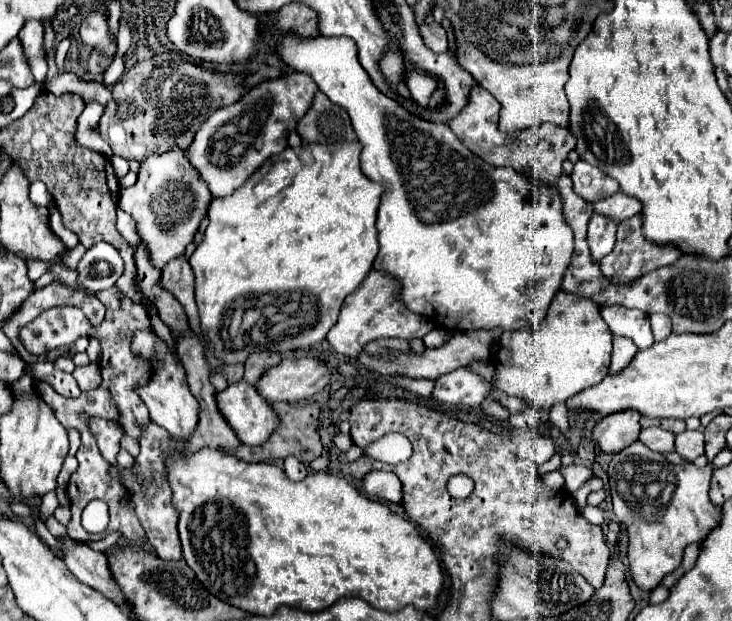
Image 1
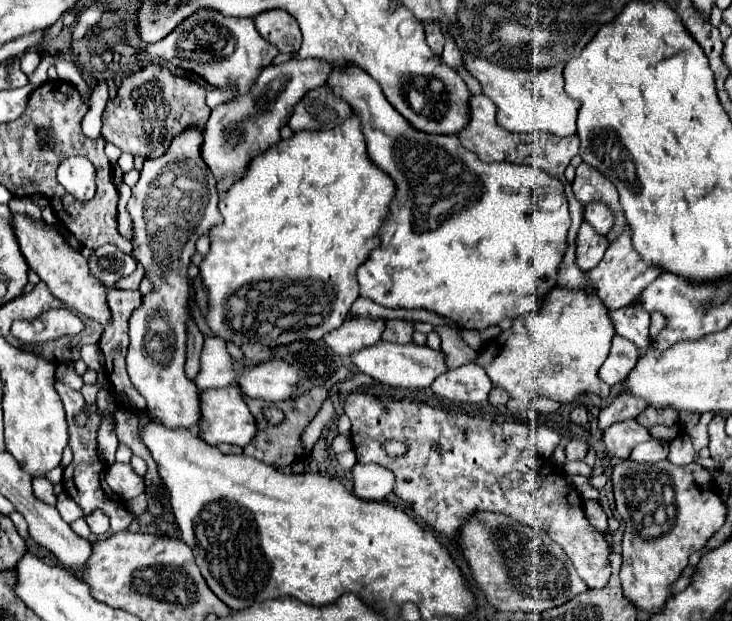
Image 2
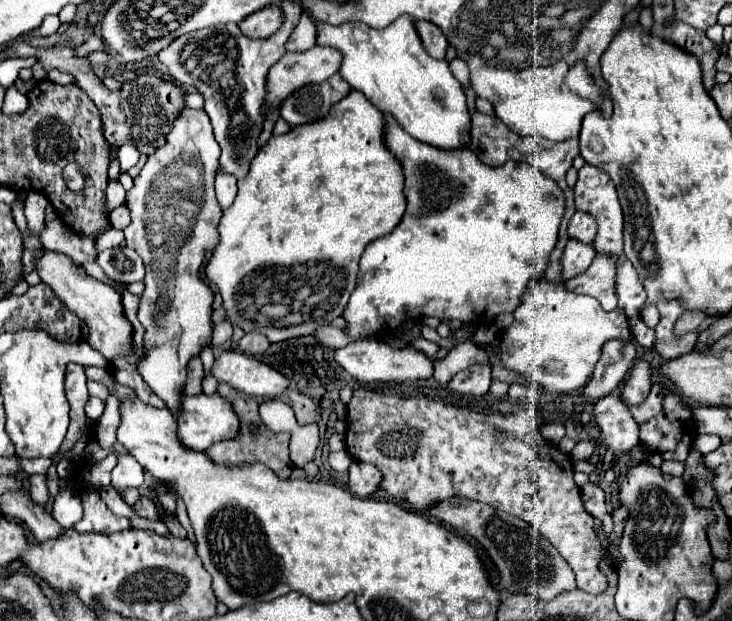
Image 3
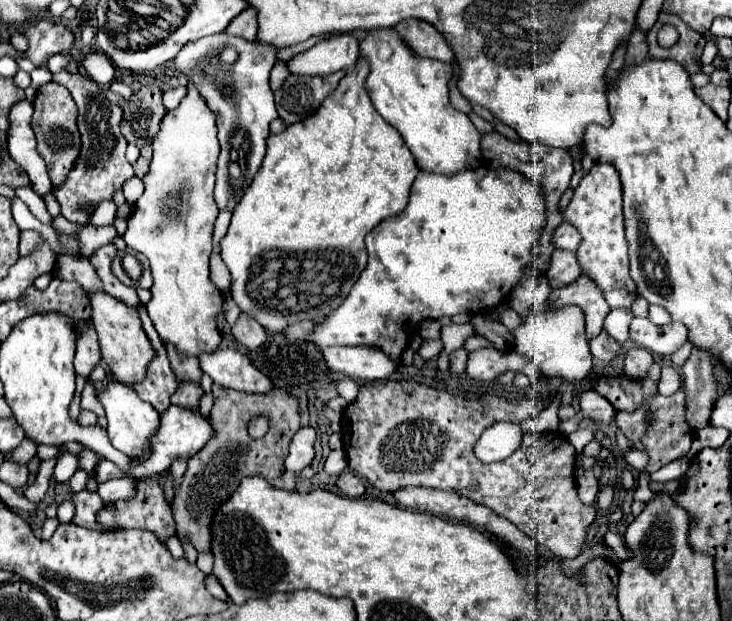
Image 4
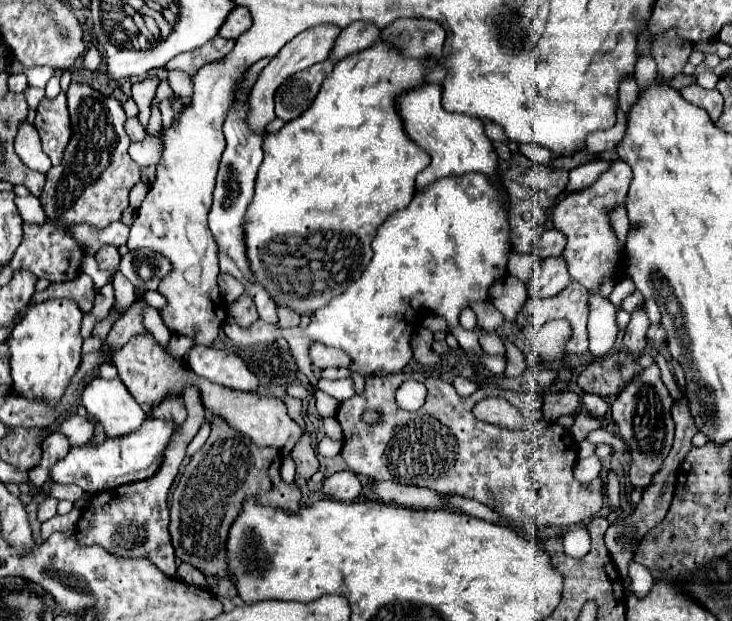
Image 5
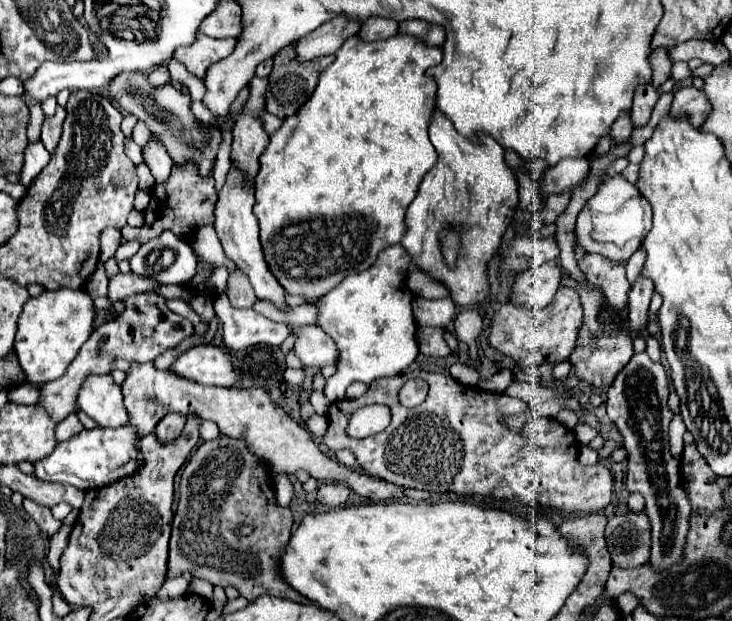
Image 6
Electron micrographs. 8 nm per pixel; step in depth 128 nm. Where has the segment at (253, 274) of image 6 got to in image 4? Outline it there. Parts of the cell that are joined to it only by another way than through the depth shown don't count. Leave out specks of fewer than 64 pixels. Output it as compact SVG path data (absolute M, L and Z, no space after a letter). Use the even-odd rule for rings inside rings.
M226 32L204 36L196 42L186 44L176 56L178 72L188 80L194 82L218 116L218 138L222 144L222 152L218 158L216 170L216 190L214 200L218 210L234 212L236 204L242 200L244 192L248 190L250 182L254 180L264 154L266 154L266 138L270 136L268 124L278 118L274 106L274 94L270 90L268 78L270 70L276 64L276 48L252 44L244 38L228 36ZM196 48L216 48L212 58L196 62Z

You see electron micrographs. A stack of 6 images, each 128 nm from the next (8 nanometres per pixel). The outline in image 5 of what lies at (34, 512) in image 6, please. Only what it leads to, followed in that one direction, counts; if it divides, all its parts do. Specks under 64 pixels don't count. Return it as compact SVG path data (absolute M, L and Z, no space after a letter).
M46 498L44 502L38 504L38 520L48 520L52 516L56 516L56 498Z

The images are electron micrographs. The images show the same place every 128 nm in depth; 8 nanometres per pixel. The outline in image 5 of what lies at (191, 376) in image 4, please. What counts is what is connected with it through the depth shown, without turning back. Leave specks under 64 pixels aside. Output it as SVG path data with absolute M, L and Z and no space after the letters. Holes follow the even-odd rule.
M146 308L144 310L144 326L150 330L150 334L156 338L156 342L160 346L168 346L168 340L172 336L172 332L168 332L168 328L164 326L164 322L160 320L160 312L156 308ZM186 388L184 396L186 400L186 412L188 418L186 422L172 434L172 440L166 444L164 450L164 462L160 470L142 482L132 482L124 484L116 490L108 490L102 494L92 494L88 500L88 508L82 510L82 516L76 524L76 540L82 546L102 546L106 552L112 552L116 556L148 556L160 572L166 572L168 576L176 576L176 556L174 548L170 544L170 534L168 534L168 522L170 522L170 512L168 512L168 490L178 474L178 468L186 456L186 446L192 442L196 432L200 430L204 422L204 406L200 402L200 392L196 388Z

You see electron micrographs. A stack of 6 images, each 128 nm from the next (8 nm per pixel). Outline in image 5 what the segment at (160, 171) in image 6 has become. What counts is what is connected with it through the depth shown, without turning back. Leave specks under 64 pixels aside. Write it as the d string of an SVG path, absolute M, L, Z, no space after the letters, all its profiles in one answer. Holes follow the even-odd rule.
M173 98L165 99L159 104L159 108L162 115L162 127L160 131L162 131L165 128L168 128L168 126L170 126L172 123L174 114L172 109L172 99ZM158 132L156 136L146 136L142 142L138 144L130 144L130 156L142 166L158 166L160 158L162 158L162 136Z

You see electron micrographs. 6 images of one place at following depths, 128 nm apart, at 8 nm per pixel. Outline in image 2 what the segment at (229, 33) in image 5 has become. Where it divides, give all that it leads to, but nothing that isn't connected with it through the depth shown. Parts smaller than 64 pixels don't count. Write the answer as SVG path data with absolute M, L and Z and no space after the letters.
M270 10L254 16L256 30L264 40L276 44L280 52L296 52L300 50L302 36L296 20L284 10Z

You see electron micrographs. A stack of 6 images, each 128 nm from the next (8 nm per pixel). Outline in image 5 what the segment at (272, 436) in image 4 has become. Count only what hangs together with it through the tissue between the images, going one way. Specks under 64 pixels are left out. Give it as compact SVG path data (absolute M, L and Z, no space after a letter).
M214 416L208 442L190 458L174 490L170 506L170 536L176 556L192 564L206 576L218 576L234 582L226 562L228 528L240 514L246 498L256 498L264 506L282 508L288 514L298 510L300 490L296 484L284 484L280 478L280 452L276 448L258 448L250 438L234 432L222 418Z

